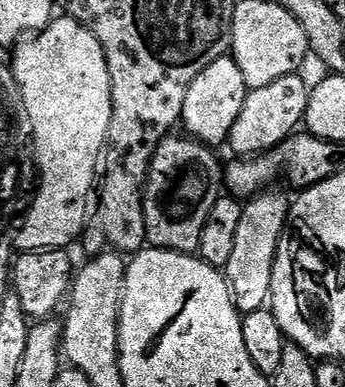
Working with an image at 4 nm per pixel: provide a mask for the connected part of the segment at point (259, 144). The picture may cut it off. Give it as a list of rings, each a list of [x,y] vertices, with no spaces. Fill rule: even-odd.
[[[299,73],[282,76],[282,80],[266,84],[266,88],[248,91],[242,104],[242,112],[238,112],[238,120],[234,120],[234,128],[230,128],[230,136],[226,143],[227,149],[230,148],[236,153],[233,155],[250,158],[274,150],[301,129],[308,107],[310,86],[300,77]]]

